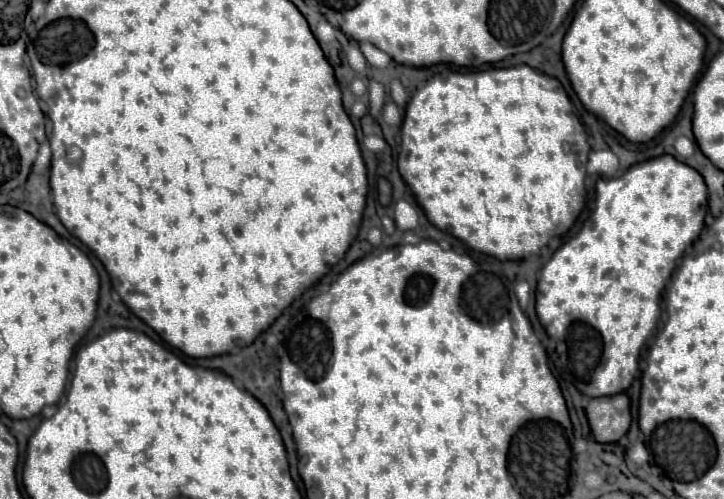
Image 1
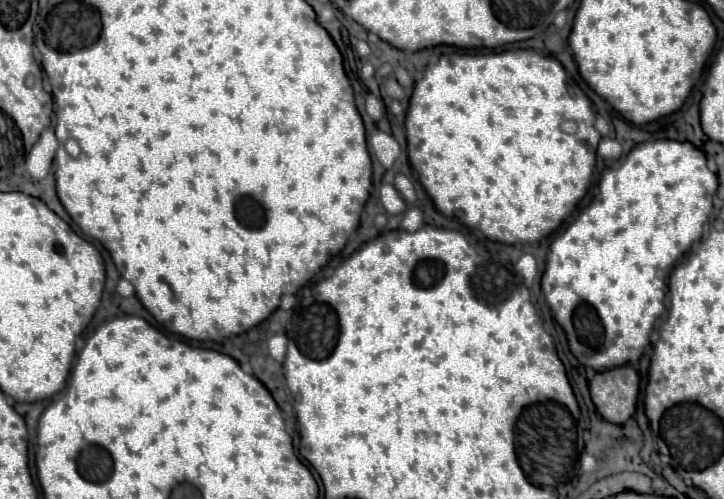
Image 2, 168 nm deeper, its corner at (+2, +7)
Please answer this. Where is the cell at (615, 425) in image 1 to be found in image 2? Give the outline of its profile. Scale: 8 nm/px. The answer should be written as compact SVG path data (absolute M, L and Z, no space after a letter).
M616 366L596 372L590 382L590 394L598 412L614 424L624 424L636 412L640 376L630 366Z

